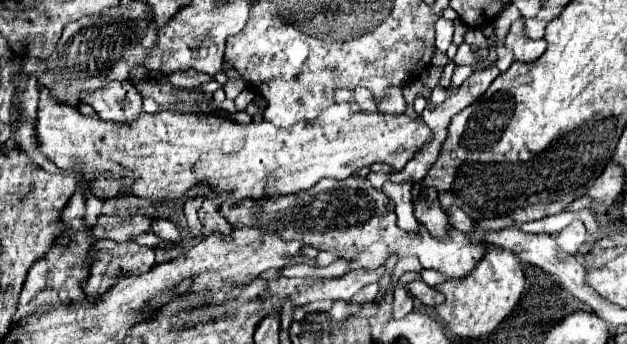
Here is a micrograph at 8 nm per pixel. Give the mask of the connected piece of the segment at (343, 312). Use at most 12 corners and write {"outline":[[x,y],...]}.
{"outline":[[338,300],[328,316],[334,322],[360,312],[358,304]]}

